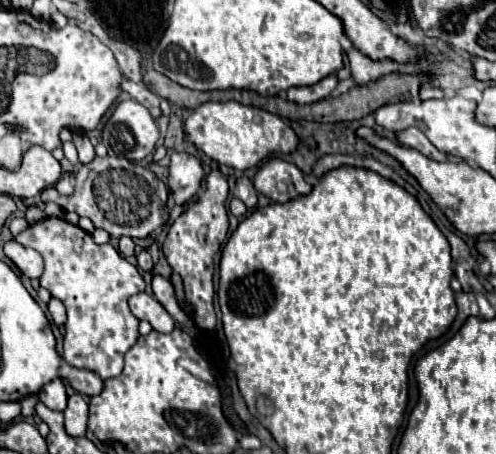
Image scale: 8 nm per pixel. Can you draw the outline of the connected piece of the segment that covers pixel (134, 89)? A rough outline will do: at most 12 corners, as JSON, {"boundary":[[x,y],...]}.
{"boundary":[[123,80],[123,90],[159,118],[157,94],[143,82]]}

